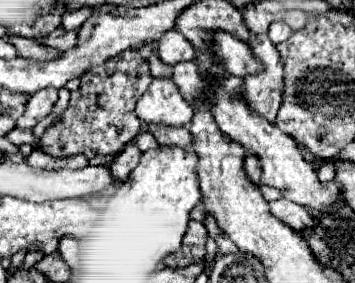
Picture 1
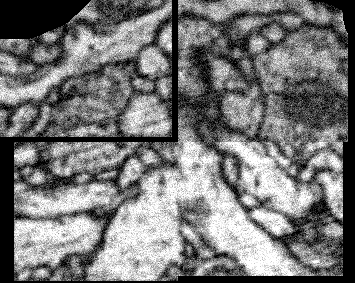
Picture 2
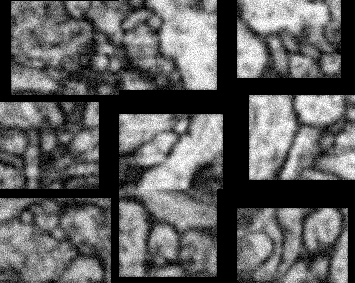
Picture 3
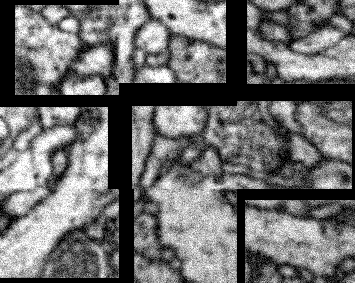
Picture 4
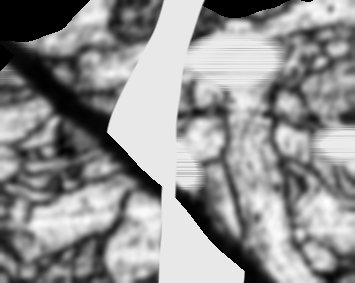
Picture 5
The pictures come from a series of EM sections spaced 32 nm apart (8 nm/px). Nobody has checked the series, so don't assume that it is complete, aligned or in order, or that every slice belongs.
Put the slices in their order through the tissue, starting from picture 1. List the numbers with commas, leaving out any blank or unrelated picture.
1, 2, 4, 5, 3

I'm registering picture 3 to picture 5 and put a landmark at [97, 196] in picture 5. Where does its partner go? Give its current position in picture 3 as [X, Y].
[264, 1]

